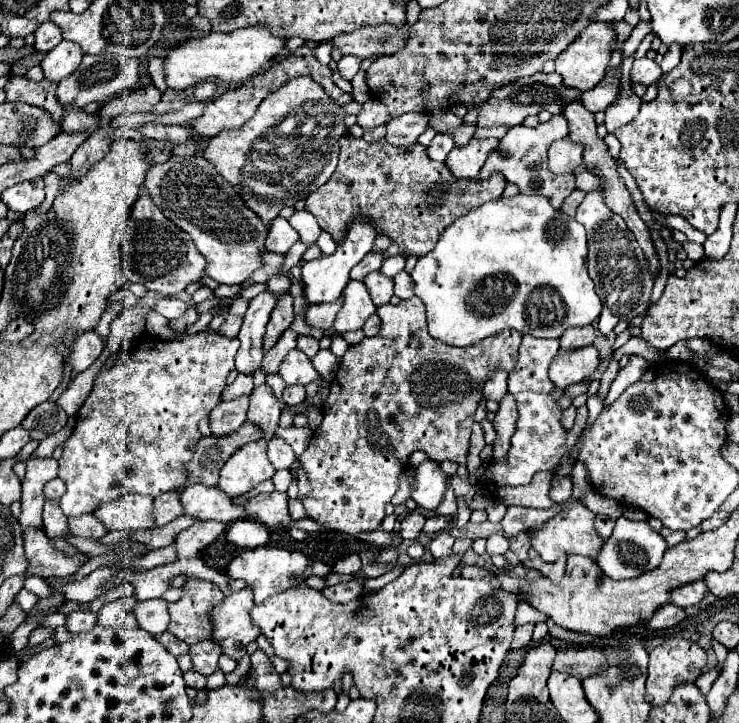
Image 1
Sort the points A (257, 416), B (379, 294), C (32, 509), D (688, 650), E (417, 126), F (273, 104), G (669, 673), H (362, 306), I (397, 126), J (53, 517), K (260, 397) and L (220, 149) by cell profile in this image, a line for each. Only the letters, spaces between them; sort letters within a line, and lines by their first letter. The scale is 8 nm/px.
A K
B
C
D G
E I
F L
H
J

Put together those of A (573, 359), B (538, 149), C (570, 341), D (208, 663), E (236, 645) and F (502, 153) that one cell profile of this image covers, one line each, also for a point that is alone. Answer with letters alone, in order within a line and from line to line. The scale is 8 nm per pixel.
A
B F
C
D
E

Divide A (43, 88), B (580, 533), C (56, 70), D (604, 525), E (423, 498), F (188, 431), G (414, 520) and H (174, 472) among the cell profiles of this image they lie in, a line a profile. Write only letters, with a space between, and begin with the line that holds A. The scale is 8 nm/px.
A
B
C
D
E
F H
G

